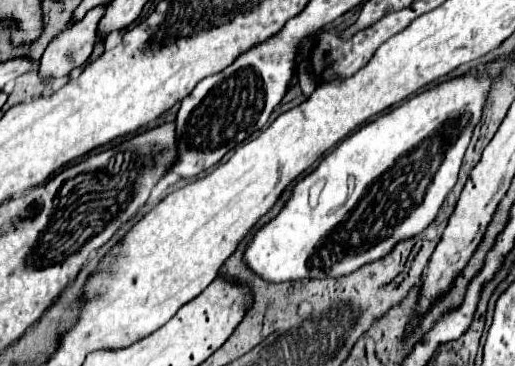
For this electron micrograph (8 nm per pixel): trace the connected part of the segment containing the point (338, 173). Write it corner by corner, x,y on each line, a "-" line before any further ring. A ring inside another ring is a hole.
499,61
479,67
477,73
457,77
425,91
349,135
319,163
315,171
295,185
293,195
281,213
257,231
253,241
247,245
245,263
259,277
273,283
305,277
339,277
385,257
395,243
421,233
435,219
443,199
457,181
471,133
483,113
485,95
499,71
-
341,187
347,191
345,197
341,197

